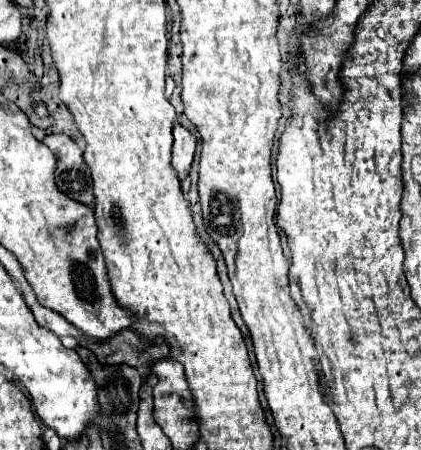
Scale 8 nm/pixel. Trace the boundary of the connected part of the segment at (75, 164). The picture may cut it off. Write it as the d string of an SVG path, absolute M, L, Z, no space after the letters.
M52 133L44 137L44 143L52 149L58 157L56 169L56 185L62 193L70 195L72 199L94 207L94 193L92 193L92 177L88 173L88 165L84 165L82 149L72 137Z

